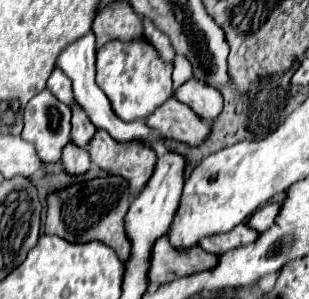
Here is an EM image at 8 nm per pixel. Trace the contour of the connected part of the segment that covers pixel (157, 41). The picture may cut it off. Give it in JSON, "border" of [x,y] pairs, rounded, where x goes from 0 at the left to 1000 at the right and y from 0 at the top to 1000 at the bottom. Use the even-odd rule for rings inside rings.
{"border":[[[479,60],[463,64],[463,90],[466,120],[511,161],[518,187],[524,187],[537,207],[563,207],[563,161],[557,161],[557,147],[550,147],[550,127],[544,127],[524,100],[498,94],[498,74]]]}

